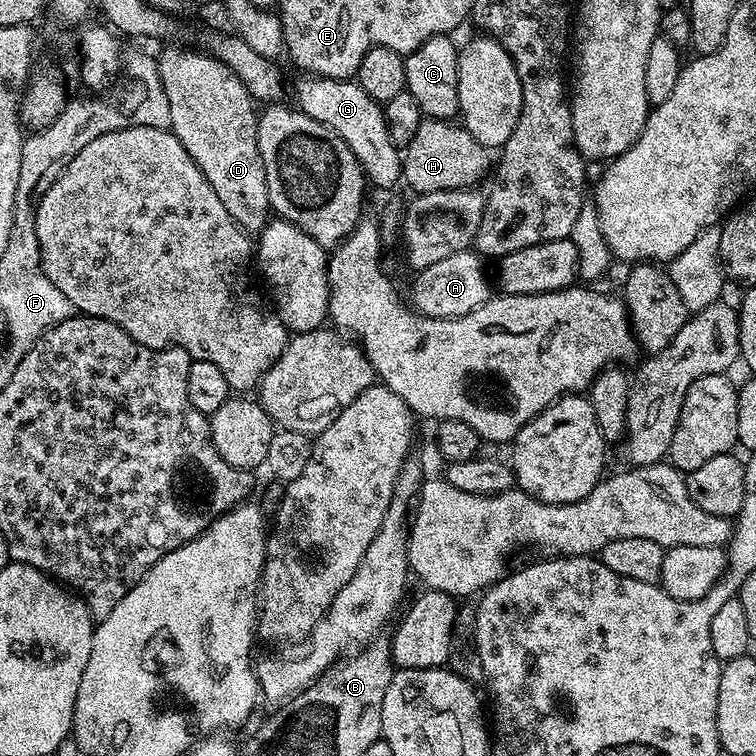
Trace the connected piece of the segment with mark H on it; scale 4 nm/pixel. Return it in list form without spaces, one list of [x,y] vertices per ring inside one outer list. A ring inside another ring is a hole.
[[[425,118],[410,138],[407,148],[402,152],[402,180],[409,184],[413,193],[437,192],[438,190],[454,190],[455,188],[470,188],[479,185],[484,171],[488,168],[489,149],[483,148],[479,142],[465,130],[463,123],[452,120],[430,120]]]

